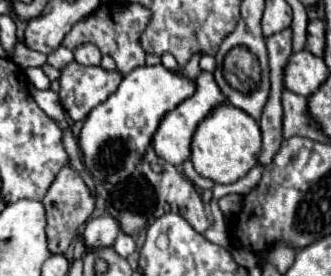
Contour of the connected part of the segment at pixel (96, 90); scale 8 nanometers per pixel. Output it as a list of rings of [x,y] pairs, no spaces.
[[[72,61],[60,69],[58,81],[62,107],[72,121],[80,121],[118,89],[122,73],[106,71],[100,65],[78,65],[78,61]]]

